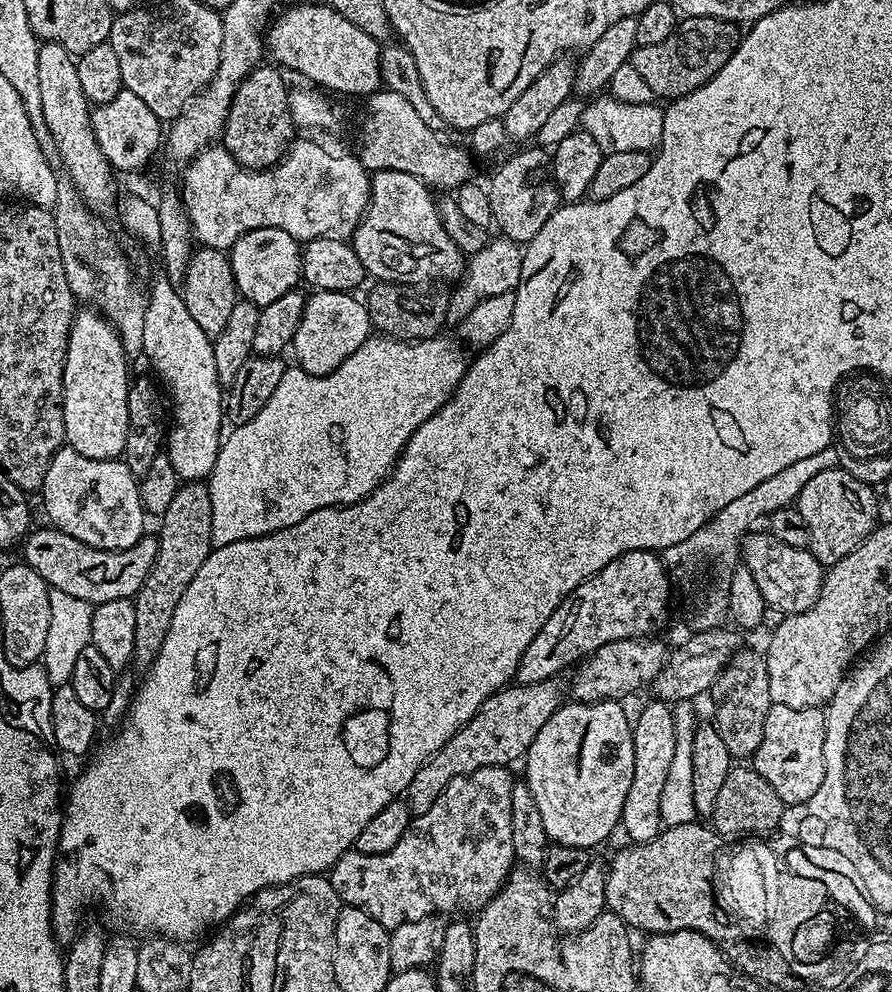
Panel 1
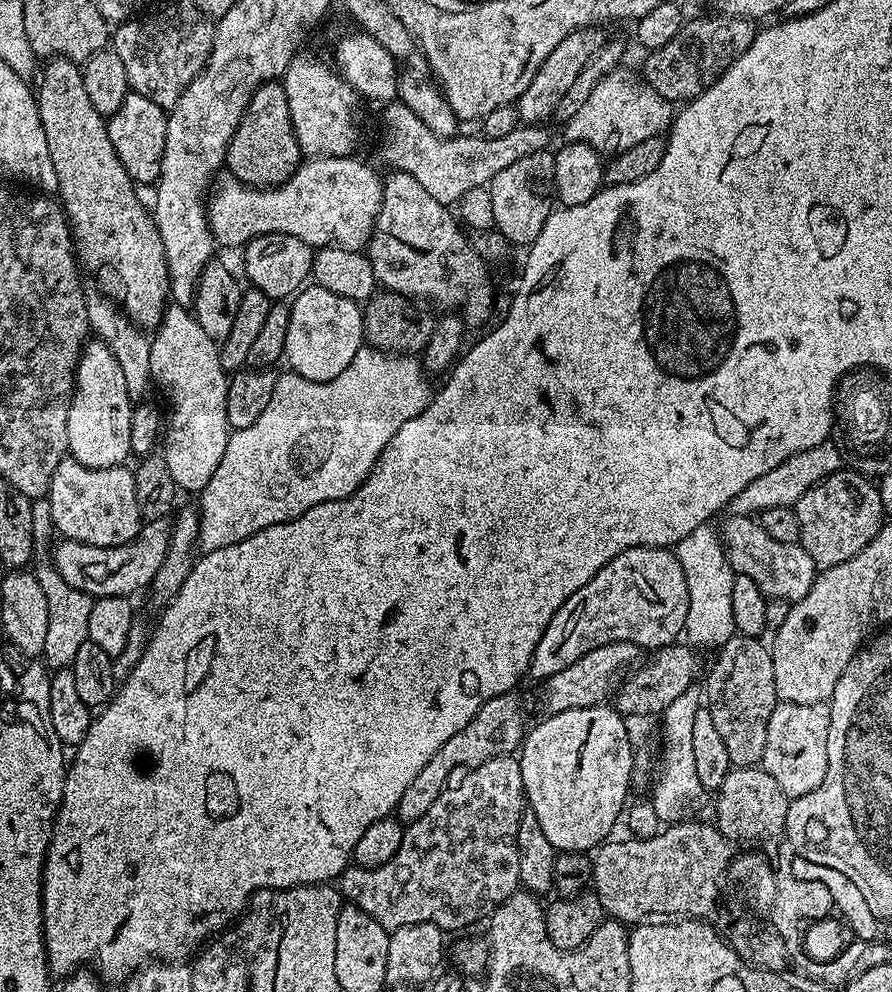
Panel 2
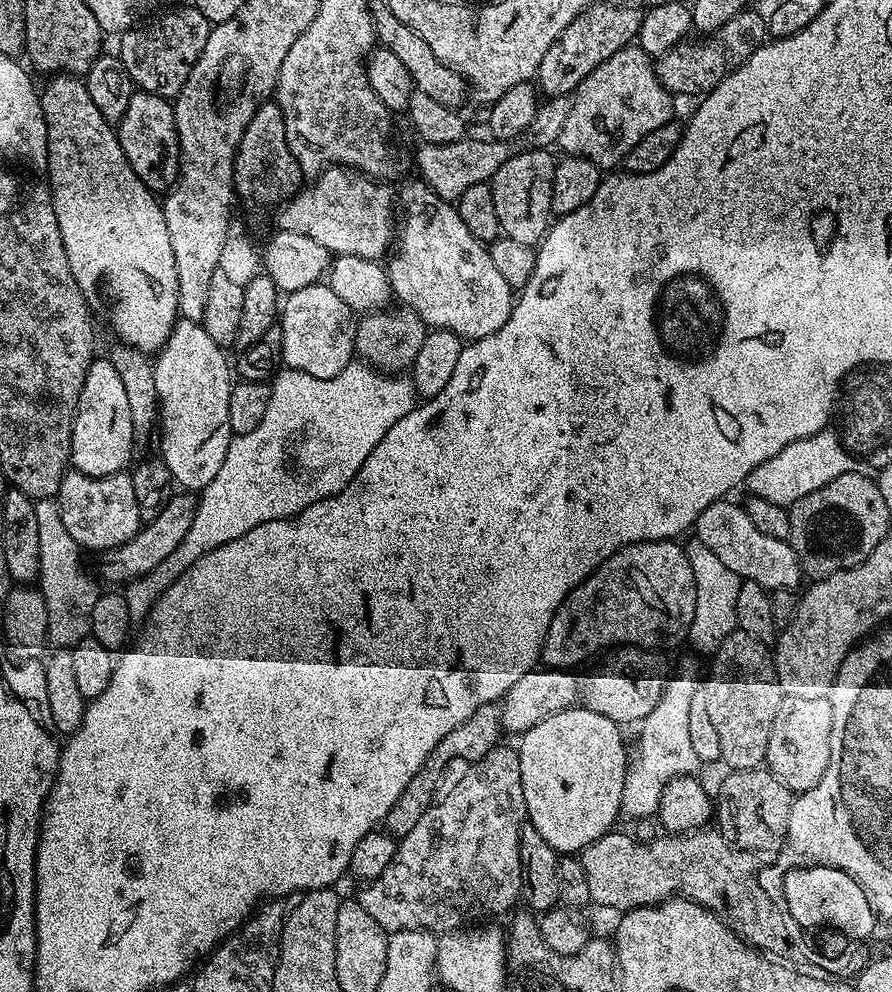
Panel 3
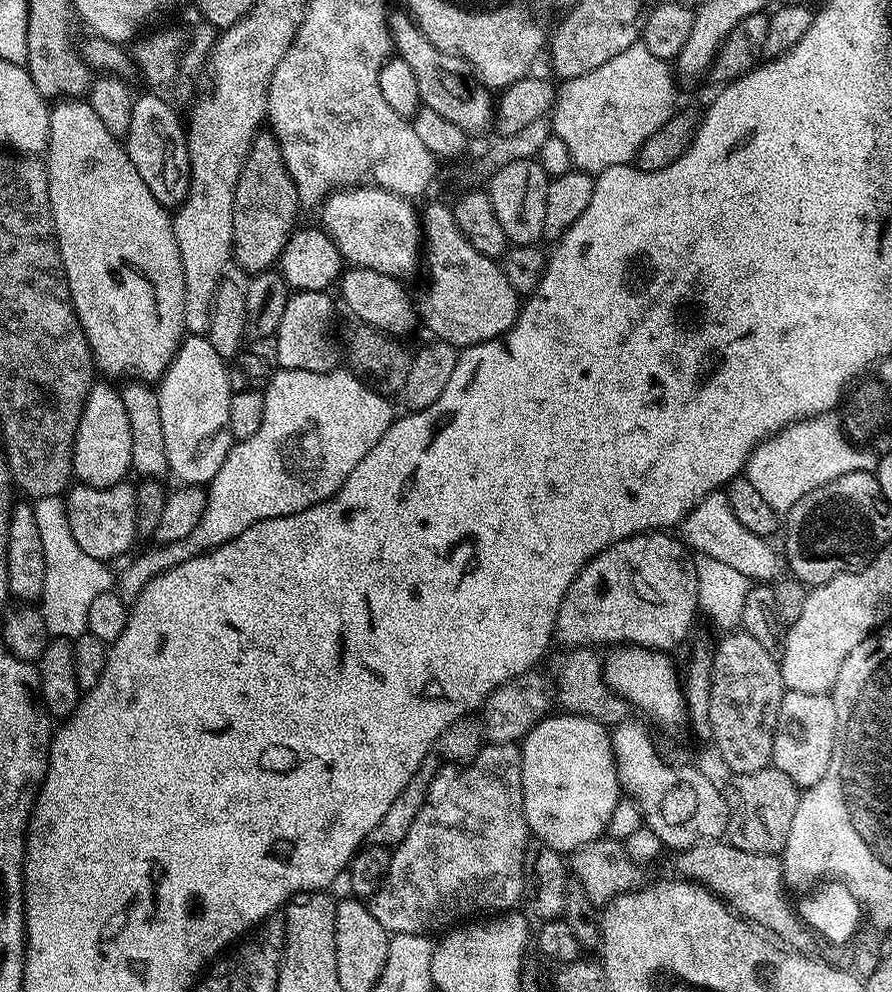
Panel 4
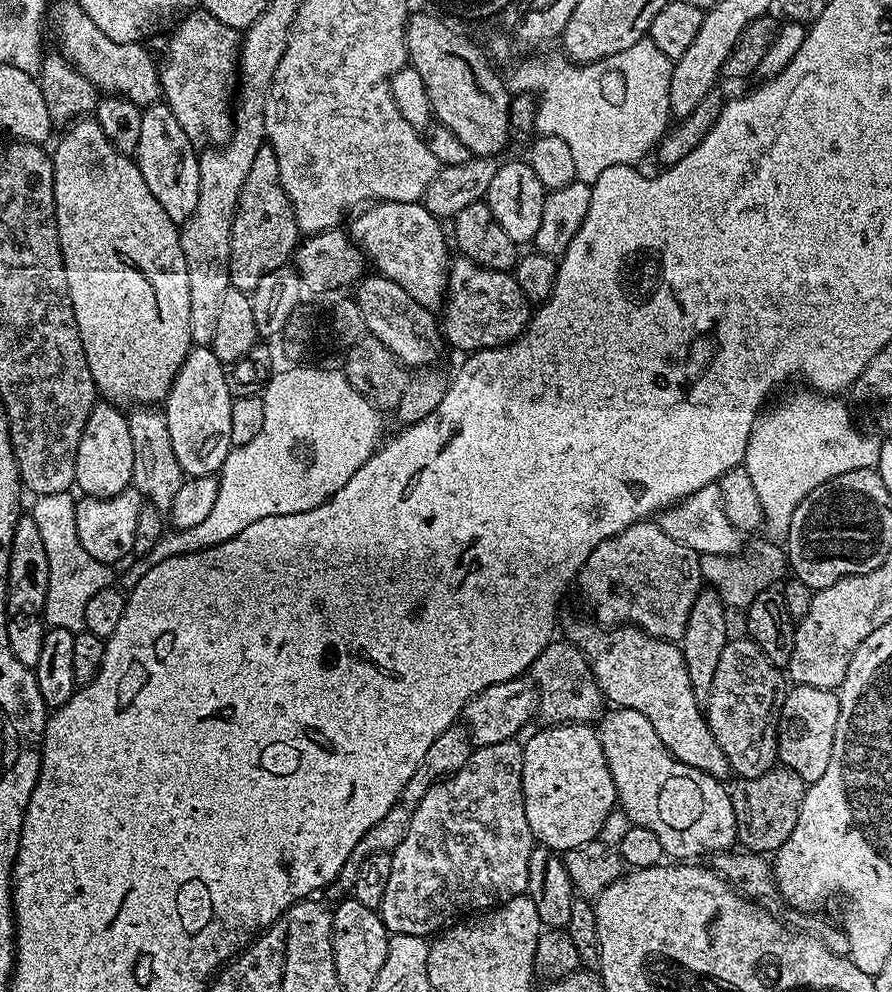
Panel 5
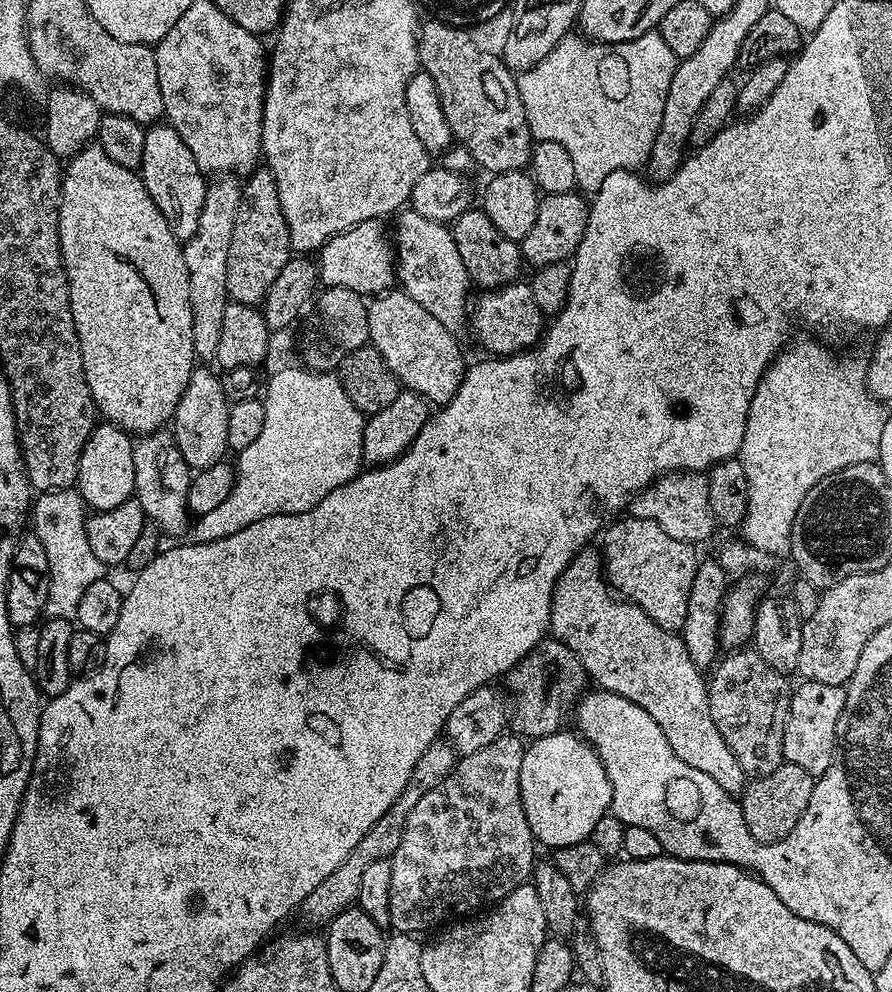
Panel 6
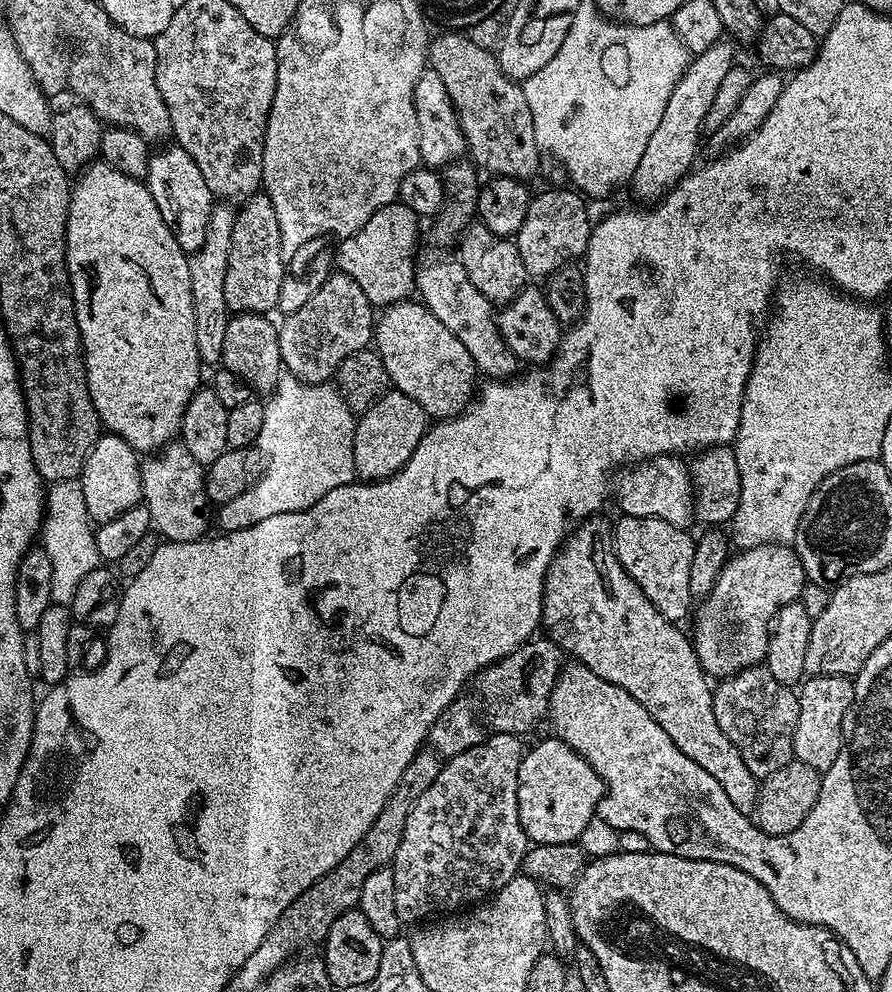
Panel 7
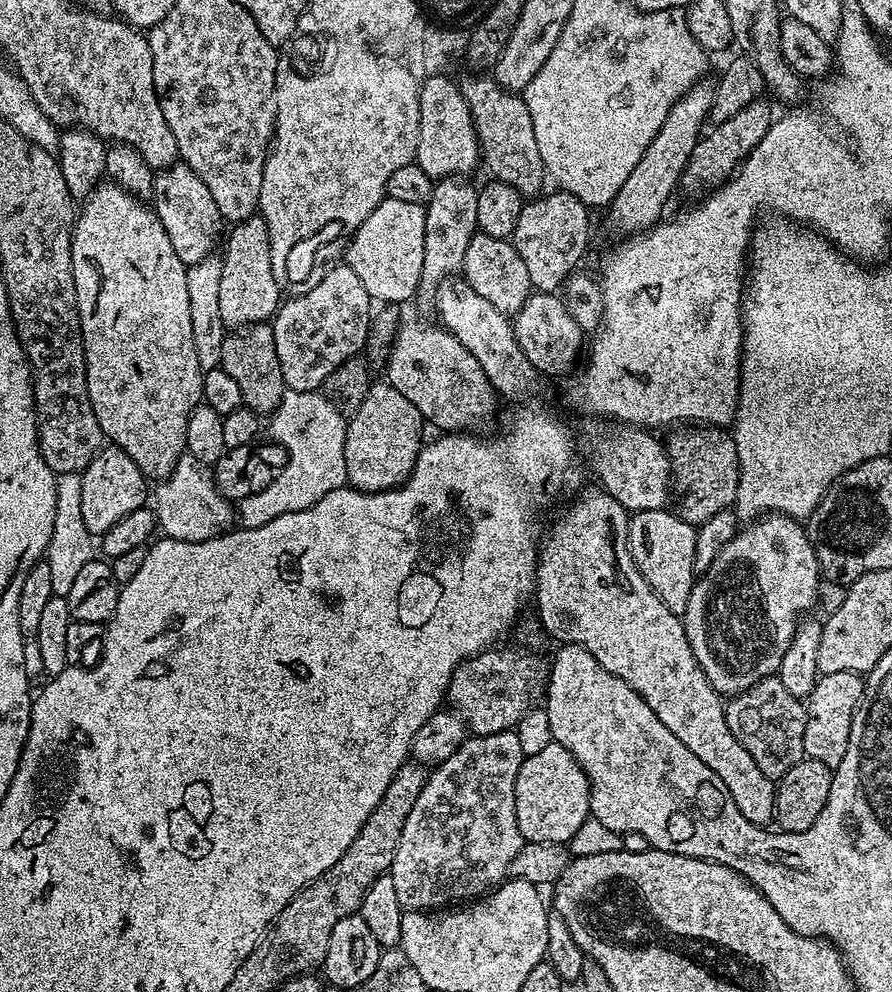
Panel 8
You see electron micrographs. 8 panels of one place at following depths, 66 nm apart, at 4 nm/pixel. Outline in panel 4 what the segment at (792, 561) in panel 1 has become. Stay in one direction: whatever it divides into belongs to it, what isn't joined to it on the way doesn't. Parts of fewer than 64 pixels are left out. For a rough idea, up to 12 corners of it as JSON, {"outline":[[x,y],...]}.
{"outline":[[720,490],[696,503],[678,536],[693,553],[752,582],[786,568],[765,537],[734,518]]}

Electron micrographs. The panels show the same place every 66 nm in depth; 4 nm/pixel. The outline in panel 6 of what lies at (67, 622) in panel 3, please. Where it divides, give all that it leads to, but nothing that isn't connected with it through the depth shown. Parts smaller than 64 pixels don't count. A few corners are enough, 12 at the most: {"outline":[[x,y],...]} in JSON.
{"outline":[[75,487],[32,501],[30,528],[50,561],[45,617],[72,620],[105,579]]}

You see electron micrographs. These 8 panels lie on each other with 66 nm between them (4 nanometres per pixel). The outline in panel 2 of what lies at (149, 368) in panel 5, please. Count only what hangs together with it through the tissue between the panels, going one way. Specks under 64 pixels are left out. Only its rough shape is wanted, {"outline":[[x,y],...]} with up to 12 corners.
{"outline":[[52,58],[36,105],[78,260],[113,268],[155,330],[170,303],[153,213]]}

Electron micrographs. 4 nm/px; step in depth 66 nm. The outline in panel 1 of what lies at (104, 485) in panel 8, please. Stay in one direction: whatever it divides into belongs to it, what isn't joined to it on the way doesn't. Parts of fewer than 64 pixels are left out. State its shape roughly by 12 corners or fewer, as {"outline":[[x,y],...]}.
{"outline":[[96,310],[72,319],[64,438],[115,460],[128,429],[128,364]]}

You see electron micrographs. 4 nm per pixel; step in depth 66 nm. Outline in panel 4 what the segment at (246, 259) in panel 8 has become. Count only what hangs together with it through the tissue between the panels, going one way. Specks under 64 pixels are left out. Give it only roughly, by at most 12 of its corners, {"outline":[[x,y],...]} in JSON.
{"outline":[[257,132],[234,198],[232,246],[280,253],[302,201],[280,143]]}

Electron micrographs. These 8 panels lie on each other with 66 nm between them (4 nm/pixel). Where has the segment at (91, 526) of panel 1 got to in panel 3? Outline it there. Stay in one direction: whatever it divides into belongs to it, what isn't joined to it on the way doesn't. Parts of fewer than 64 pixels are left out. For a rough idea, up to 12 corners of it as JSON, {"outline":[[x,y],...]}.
{"outline":[[65,472],[62,526],[81,549],[142,527],[131,475]]}

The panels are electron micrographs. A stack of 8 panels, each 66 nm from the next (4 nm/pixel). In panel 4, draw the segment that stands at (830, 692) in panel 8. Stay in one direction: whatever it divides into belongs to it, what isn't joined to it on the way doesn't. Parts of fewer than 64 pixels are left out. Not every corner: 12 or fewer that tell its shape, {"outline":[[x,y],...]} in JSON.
{"outline":[[785,691],[771,767],[801,790],[834,750],[831,695]]}

